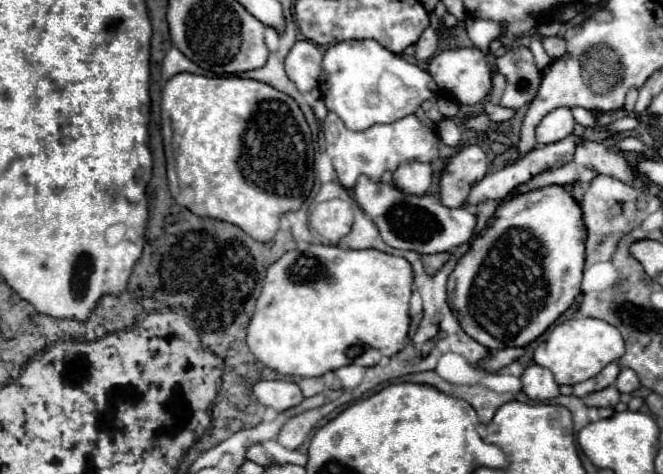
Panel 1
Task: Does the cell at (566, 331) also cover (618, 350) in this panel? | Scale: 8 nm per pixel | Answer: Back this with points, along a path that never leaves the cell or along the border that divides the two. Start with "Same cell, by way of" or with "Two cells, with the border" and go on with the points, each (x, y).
Same cell, by way of (609, 354)

